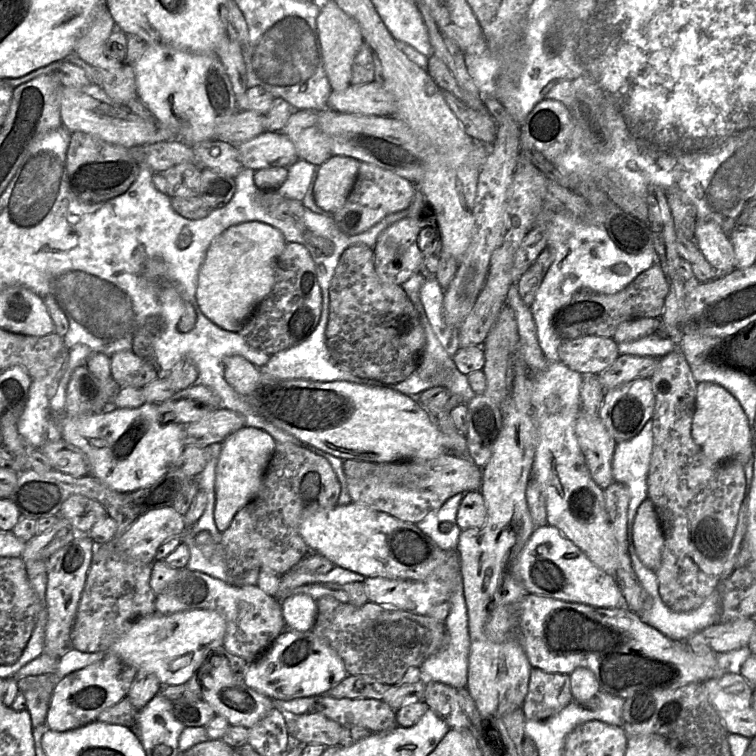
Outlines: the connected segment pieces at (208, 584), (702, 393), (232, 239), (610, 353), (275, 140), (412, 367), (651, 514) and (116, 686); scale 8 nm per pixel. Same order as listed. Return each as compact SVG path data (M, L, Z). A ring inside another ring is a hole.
M186 567L179 570L168 587L156 596L155 612L173 614L194 609L219 613L226 622L223 647L247 663L258 660L286 629L281 601L256 585L237 586Z
M710 382L697 383L691 436L704 455L718 463L738 460L745 465L755 450L748 420L741 405L725 388Z
M259 221L234 225L217 236L198 274L196 298L203 314L222 329L239 332L271 292L276 263L286 244L279 230Z
M586 335L564 340L559 348L561 362L582 374L600 374L619 357L618 343L611 337Z
M265 131L235 146L243 167L254 171L273 167L288 168L299 159L294 144L281 131Z
M356 244L342 253L330 284L330 314L326 328L326 344L333 362L361 378L375 379L386 384L402 382L417 370L426 346L421 325L417 323L406 329L417 320L417 308L403 290L402 284L387 283L378 275L373 248Z
M646 498L637 510L633 525L633 541L641 562L657 572L661 566L664 535L650 498Z
M109 651L104 652L99 661L76 670L59 680L52 693L46 718L47 728L56 732L67 732L97 721L97 717L101 712L127 696L137 676L137 669L124 663L117 655Z

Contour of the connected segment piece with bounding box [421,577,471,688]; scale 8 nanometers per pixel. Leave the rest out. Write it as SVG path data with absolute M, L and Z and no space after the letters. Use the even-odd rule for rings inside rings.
M462 577L456 585L448 602L451 604L450 614L444 622L446 630L445 646L429 657L421 666L421 680L433 680L453 686L465 688L468 684L468 662L470 654L469 617L464 595Z

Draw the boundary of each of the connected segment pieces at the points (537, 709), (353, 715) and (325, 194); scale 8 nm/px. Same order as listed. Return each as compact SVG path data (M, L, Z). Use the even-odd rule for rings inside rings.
M533 667L522 709L526 719L545 720L564 709L572 699L569 675Z
M327 694L315 697L311 712L319 713L343 727L359 726L373 733L397 726L396 710L377 699L333 698Z
M332 155L317 168L313 191L316 204L327 214L333 215L343 207L358 175L360 161Z

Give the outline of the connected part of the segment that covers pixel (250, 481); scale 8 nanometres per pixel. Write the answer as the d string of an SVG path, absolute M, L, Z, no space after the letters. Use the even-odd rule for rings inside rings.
M249 426L242 427L222 442L222 450L216 468L214 512L216 526L221 532L228 529L236 513L260 490L276 444L276 440L266 431Z

